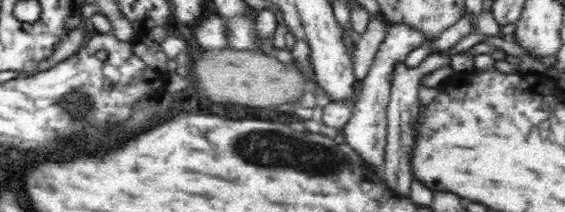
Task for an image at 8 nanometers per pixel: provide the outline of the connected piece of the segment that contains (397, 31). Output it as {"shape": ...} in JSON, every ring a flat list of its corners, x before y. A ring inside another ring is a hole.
{"shape":[[390,24,384,41,380,44,379,50,375,53,371,68,367,76,360,82,360,94,356,96,354,106,351,108,351,118,343,128,341,139,344,139,350,148,357,151,367,165,378,171,384,167,384,156,386,150,387,134,387,111,390,99,391,81,393,71,399,63,403,63,410,52,428,42,420,30,413,29,405,24]]}

